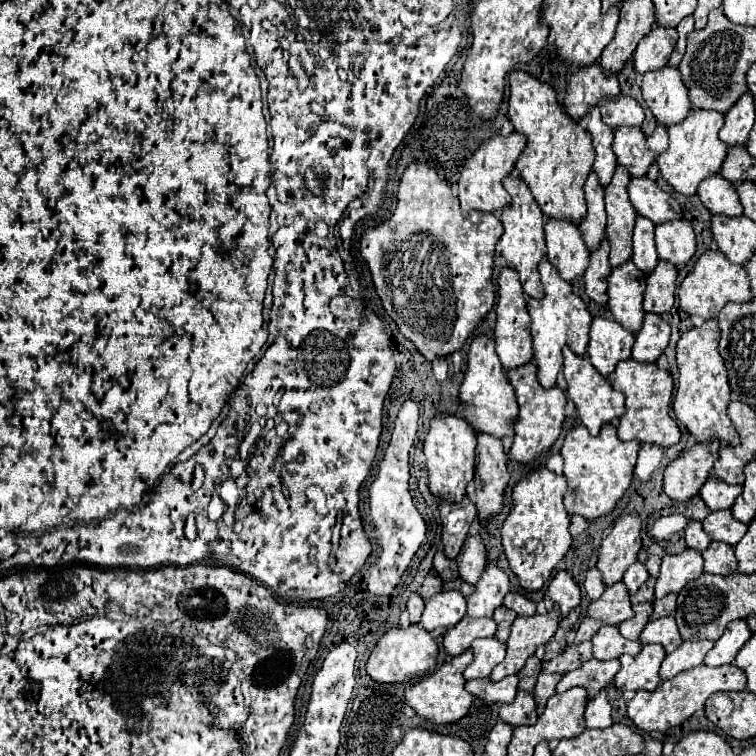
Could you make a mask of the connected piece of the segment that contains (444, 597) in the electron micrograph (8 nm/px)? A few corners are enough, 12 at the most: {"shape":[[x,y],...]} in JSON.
{"shape":[[459,590],[431,596],[419,624],[433,632],[465,616]]}

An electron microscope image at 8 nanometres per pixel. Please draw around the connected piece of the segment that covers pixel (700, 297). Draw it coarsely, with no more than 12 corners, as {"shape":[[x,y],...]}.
{"shape":[[699,256],[677,290],[681,308],[717,318],[753,298],[743,266]]}

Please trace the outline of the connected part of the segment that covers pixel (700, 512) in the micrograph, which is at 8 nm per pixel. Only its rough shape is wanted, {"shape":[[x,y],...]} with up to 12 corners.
{"shape":[[699,494],[683,504],[683,516],[703,520],[709,508]]}

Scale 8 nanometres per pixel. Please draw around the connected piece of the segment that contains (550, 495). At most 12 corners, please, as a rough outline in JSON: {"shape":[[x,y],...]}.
{"shape":[[531,470],[501,538],[529,592],[571,546],[565,476]]}

